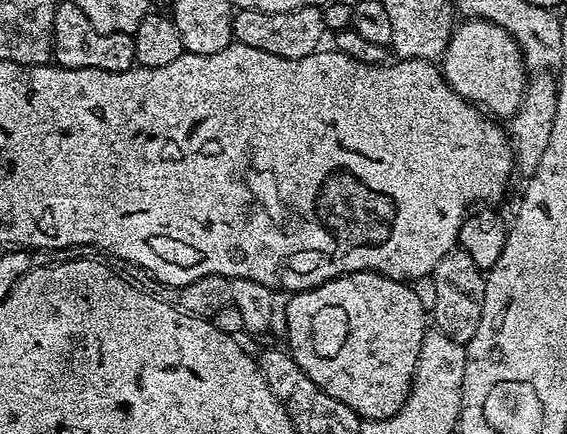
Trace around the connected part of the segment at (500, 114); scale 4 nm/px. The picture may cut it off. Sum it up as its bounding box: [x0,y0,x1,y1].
[441,19,529,119]

